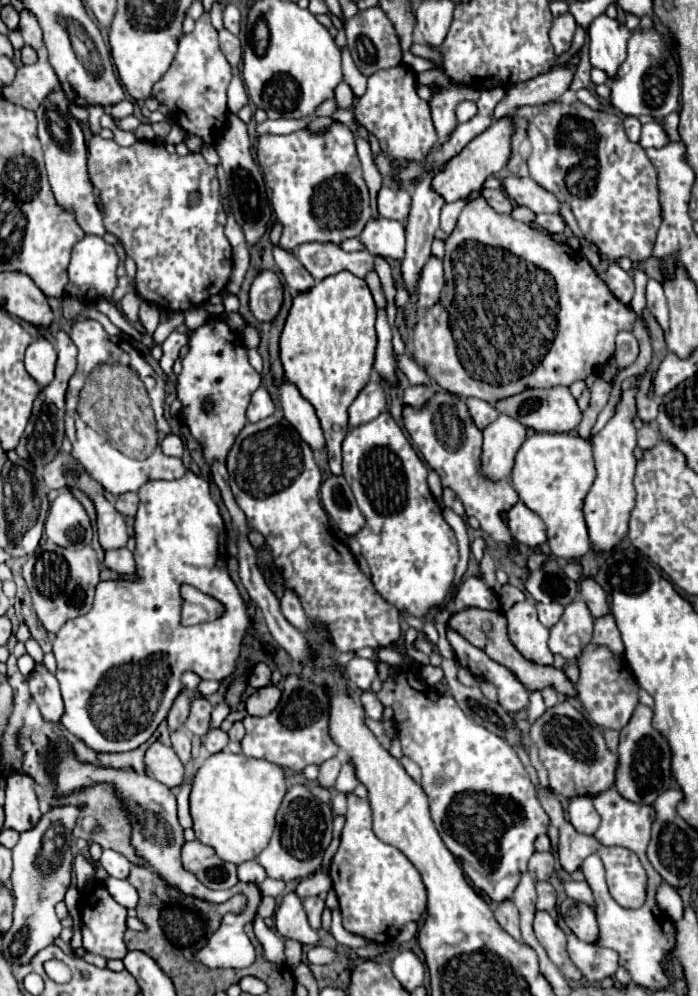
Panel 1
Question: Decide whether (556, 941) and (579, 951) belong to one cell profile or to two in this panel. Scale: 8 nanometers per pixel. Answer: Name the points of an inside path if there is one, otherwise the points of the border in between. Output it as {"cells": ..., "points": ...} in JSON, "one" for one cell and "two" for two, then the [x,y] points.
{"cells":"two","points":[[567,936],[568,954],[570,955],[570,958],[572,959],[574,966],[576,966],[576,968],[580,970],[580,972],[582,973],[583,980]]}

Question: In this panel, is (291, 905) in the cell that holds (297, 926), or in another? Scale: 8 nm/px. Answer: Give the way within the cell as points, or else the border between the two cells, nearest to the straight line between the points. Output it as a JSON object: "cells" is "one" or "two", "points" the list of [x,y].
{"cells":"one","points":[[290,916]]}

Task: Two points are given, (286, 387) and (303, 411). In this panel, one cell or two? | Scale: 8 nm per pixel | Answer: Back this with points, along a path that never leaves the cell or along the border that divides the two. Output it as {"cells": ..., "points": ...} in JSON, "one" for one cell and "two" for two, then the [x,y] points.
{"cells":"one","points":[[295,400]]}

